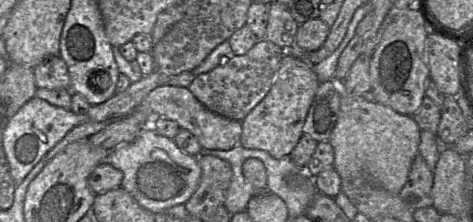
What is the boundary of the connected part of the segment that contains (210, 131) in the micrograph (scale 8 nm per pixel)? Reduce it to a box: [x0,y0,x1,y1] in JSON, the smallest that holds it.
[141,85,241,150]

